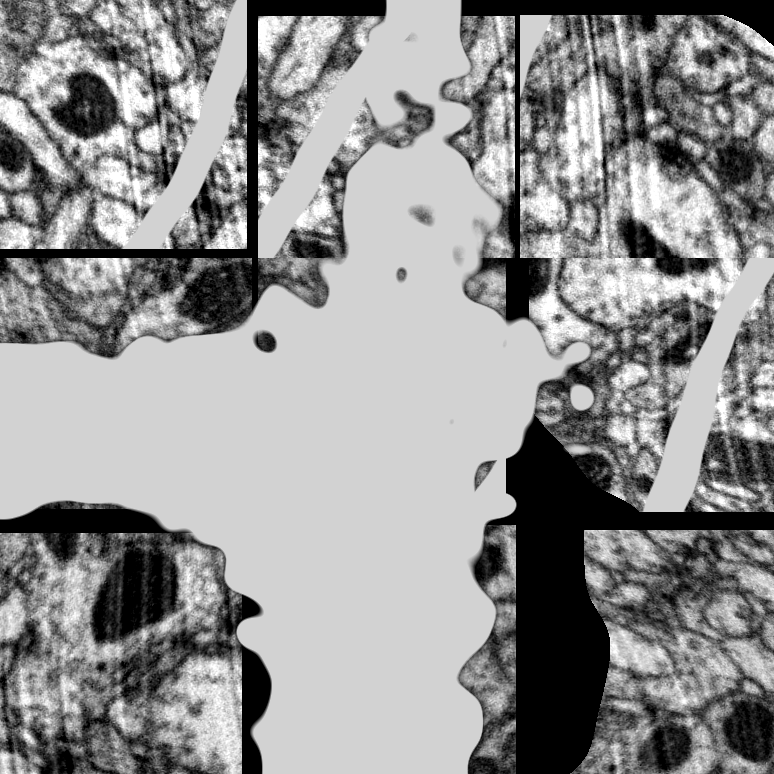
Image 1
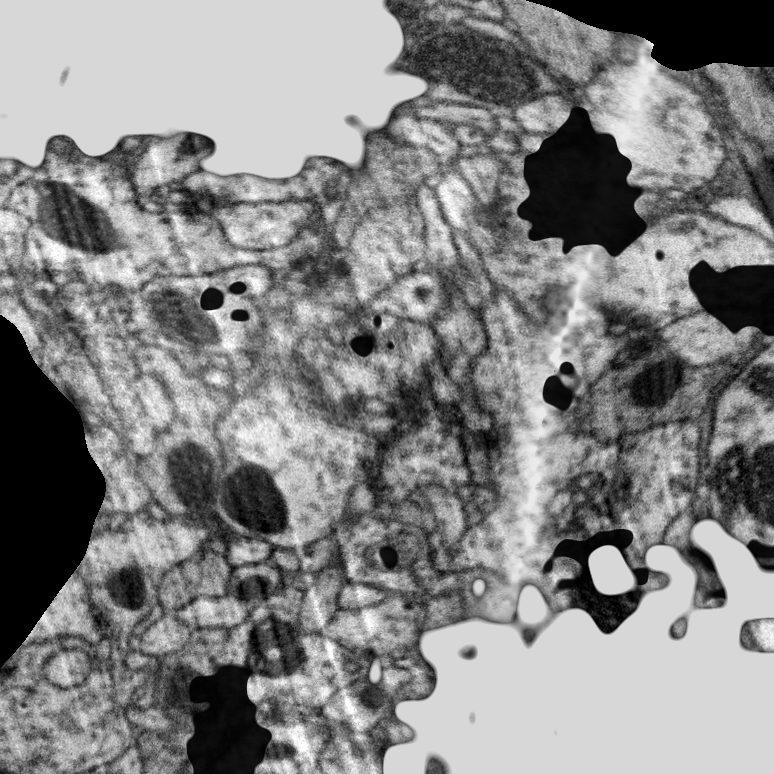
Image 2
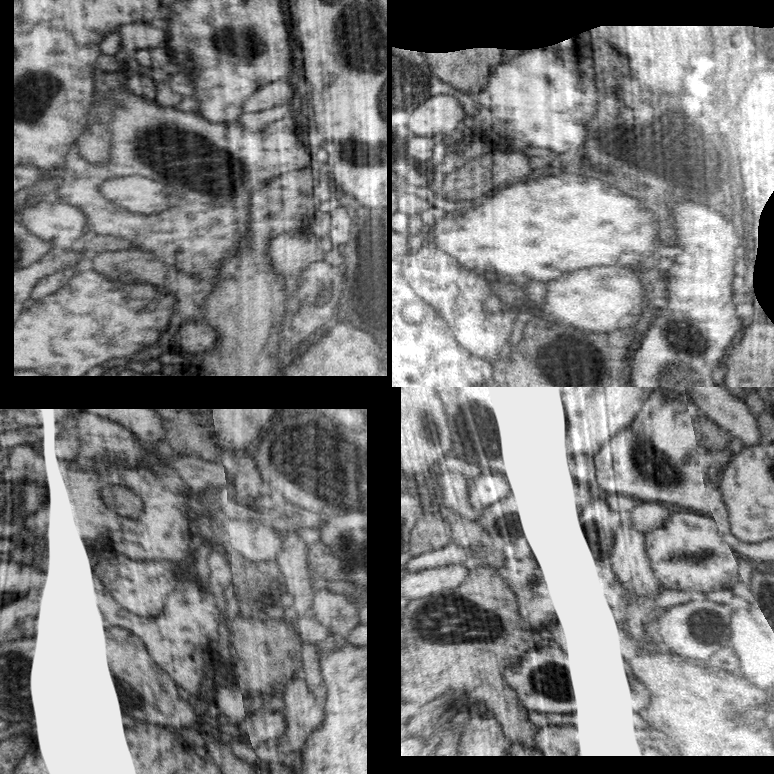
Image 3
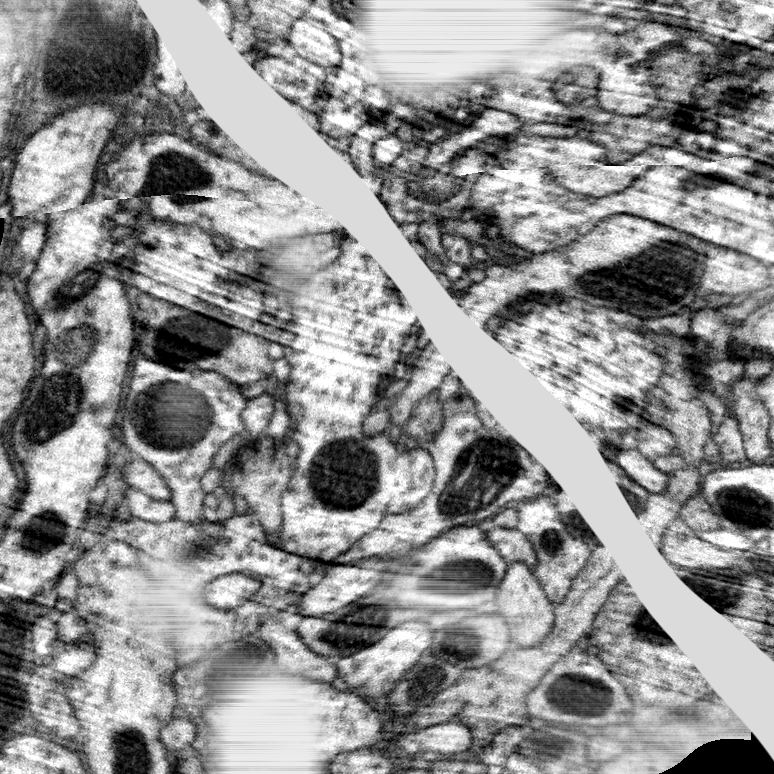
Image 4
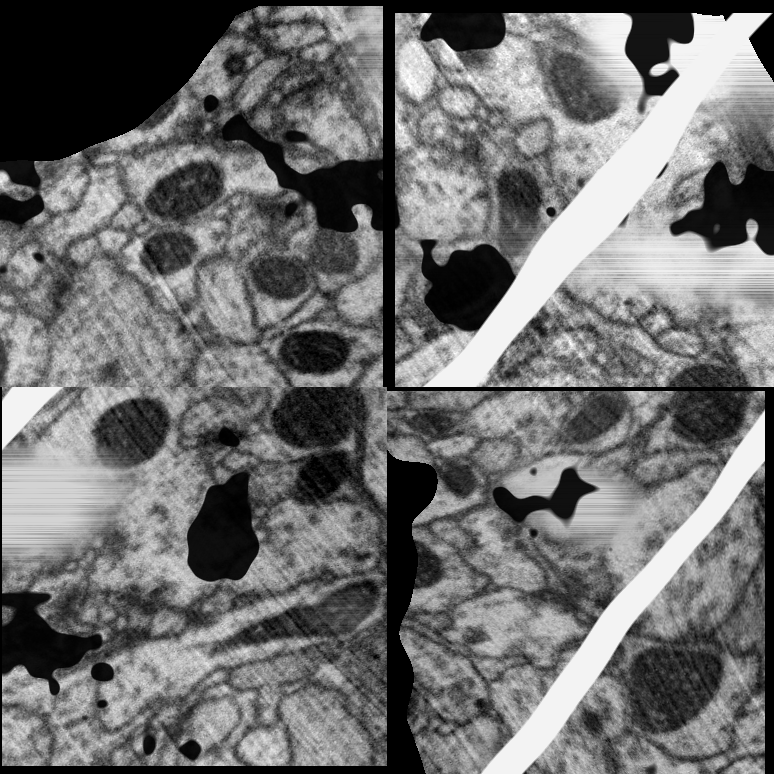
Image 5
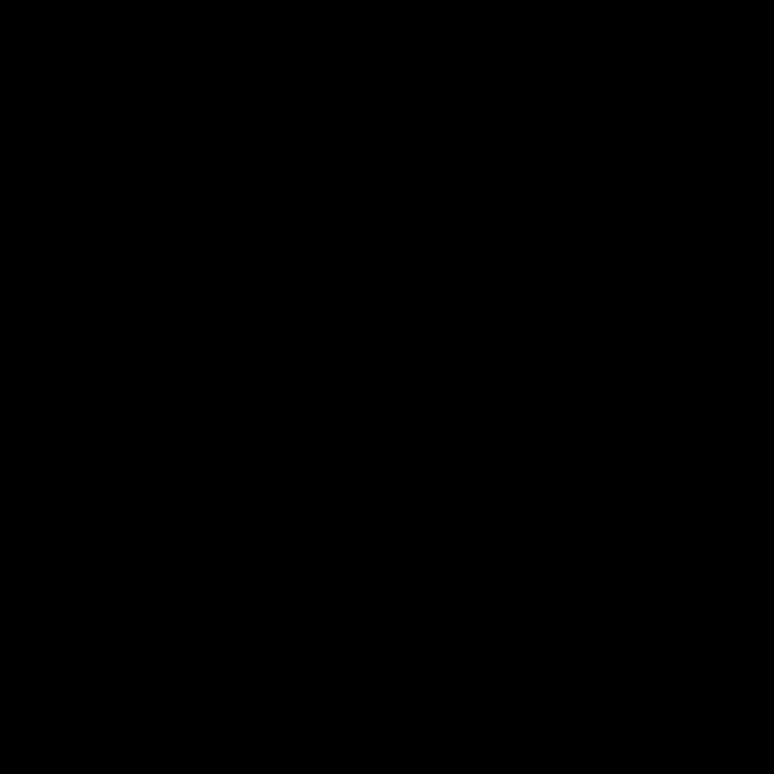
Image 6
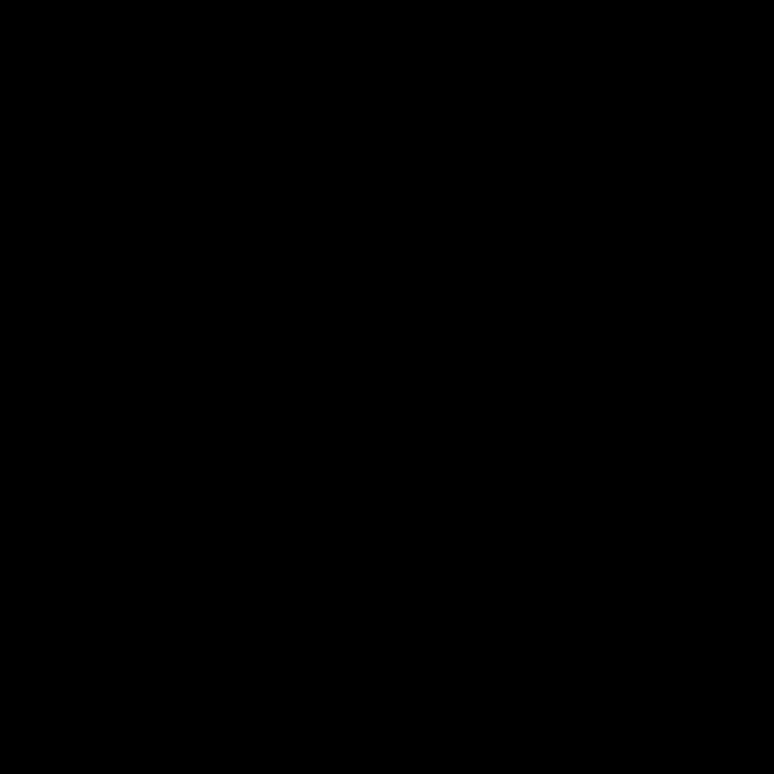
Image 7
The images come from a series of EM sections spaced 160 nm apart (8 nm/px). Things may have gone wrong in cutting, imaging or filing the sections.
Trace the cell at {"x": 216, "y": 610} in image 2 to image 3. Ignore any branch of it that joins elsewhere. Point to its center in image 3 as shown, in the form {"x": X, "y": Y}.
{"x": 452, "y": 554}

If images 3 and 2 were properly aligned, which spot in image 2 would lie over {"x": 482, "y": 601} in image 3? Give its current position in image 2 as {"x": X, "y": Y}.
{"x": 207, "y": 668}

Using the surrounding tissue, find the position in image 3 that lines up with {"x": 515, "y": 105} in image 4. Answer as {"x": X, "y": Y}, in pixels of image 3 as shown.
{"x": 161, "y": 524}

